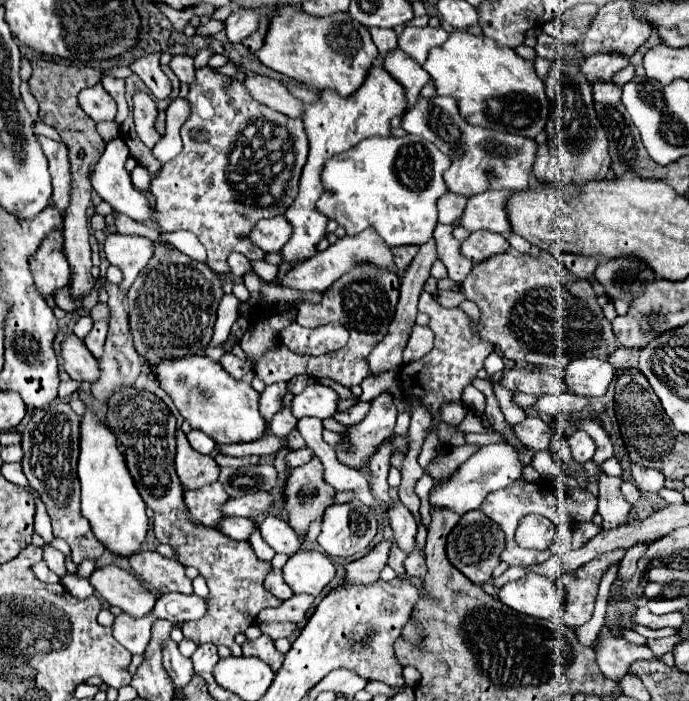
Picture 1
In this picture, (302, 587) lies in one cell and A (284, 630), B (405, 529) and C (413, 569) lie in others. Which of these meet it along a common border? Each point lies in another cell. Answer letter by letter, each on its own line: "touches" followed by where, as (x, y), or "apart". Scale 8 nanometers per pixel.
A: apart
B: apart
C: apart

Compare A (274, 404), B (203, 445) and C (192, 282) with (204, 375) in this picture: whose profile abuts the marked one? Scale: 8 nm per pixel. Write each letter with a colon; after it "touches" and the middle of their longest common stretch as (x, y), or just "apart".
A: touches (260, 412)
B: touches (206, 434)
C: touches (176, 357)

